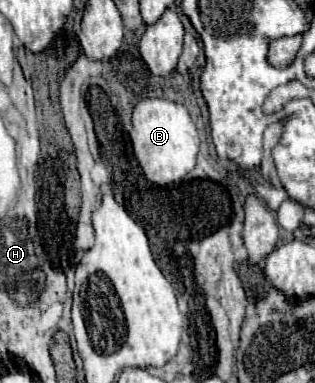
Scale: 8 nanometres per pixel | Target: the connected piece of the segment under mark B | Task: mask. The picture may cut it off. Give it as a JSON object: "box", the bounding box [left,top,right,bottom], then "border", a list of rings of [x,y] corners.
{"box":[130,98,200,186],"border":[[[148,98],[138,102],[132,114],[130,138],[134,146],[134,156],[140,162],[144,176],[158,186],[166,186],[184,178],[196,164],[200,144],[198,130],[182,104],[164,98]]]}

